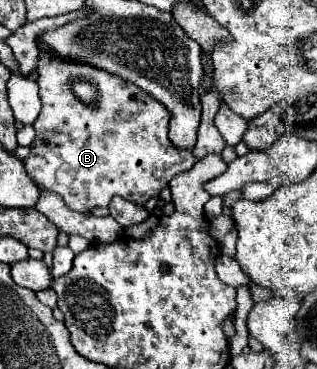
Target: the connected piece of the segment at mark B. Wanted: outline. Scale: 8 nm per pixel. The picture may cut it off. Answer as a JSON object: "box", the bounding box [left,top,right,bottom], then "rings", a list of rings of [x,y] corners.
{"box":[24,47,196,213],"rings":[[[46,47],[38,57],[36,83],[40,87],[42,111],[34,121],[36,137],[24,165],[40,187],[62,195],[68,207],[90,213],[92,207],[108,207],[114,195],[144,205],[148,199],[158,197],[174,175],[188,171],[196,163],[192,153],[174,149],[168,143],[170,111],[134,83],[126,83],[122,77],[110,75],[110,71],[62,59]]]}

